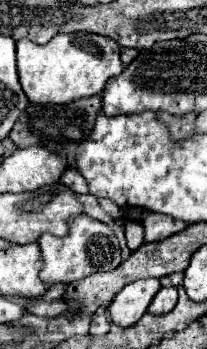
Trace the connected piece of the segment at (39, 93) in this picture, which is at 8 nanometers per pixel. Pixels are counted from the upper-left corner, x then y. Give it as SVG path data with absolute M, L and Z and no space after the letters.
M58 34L48 44L38 46L28 38L16 42L18 76L22 90L34 104L68 104L76 98L102 94L108 78L118 76L124 66L120 46L96 34Z

